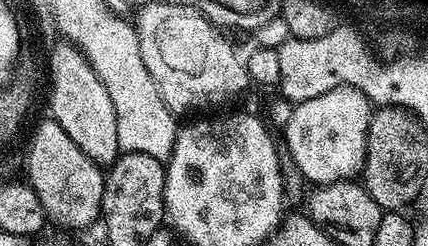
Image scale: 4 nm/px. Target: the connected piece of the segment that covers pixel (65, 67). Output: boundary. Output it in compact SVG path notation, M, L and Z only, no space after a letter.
M59 42L50 49L49 88L50 84L49 116L59 123L69 138L73 138L73 142L77 142L77 146L81 146L92 162L100 166L114 164L121 155L117 142L117 110L113 110L113 98L109 98L109 90L105 90L101 78L77 44Z

